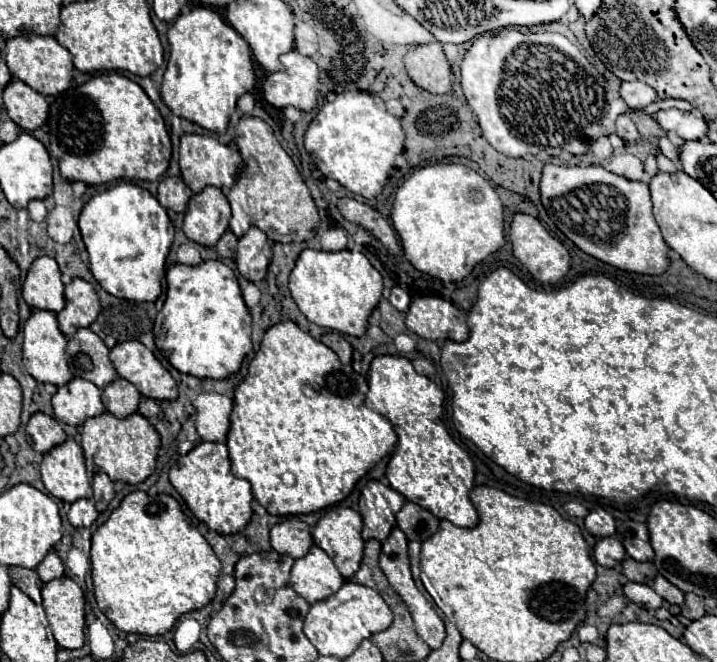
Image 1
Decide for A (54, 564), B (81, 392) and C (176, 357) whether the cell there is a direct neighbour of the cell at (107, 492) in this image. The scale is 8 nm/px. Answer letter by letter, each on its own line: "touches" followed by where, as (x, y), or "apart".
A: apart
B: apart
C: apart

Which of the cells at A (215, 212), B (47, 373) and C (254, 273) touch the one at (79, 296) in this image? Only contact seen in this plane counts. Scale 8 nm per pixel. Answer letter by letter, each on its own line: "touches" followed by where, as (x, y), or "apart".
A: apart
B: touches (59, 327)
C: apart

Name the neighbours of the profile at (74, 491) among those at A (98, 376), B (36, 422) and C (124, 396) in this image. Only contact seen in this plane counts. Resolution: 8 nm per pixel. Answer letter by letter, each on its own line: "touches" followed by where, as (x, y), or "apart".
A: apart
B: touches (55, 445)
C: apart

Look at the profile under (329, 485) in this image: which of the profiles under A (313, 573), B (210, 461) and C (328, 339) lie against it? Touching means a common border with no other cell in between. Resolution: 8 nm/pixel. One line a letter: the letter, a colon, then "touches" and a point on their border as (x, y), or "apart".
A: apart
B: touches (237, 476)
C: touches (333, 352)

